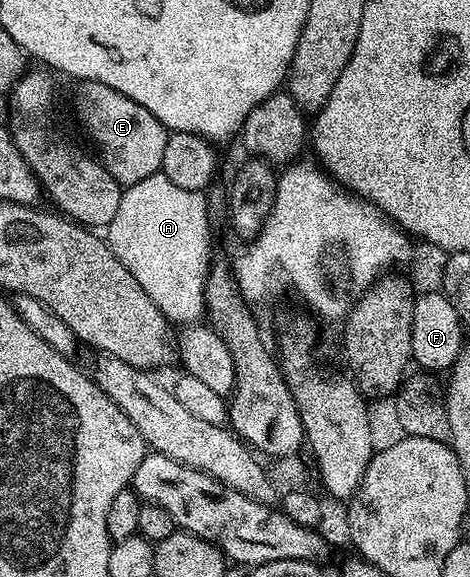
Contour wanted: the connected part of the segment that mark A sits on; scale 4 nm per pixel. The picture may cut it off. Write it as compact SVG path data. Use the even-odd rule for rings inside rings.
M163 174L150 175L145 177L145 181L137 181L131 187L126 188L121 197L121 205L117 205L117 214L113 216L113 221L105 228L105 242L111 248L121 265L125 265L129 269L129 273L133 273L133 277L137 277L137 285L141 285L145 289L145 293L149 293L149 297L161 309L161 313L172 324L178 325L194 325L198 324L205 315L205 304L203 302L203 294L205 293L205 285L207 284L207 273L213 262L211 256L211 215L207 212L206 194L198 191L190 191L189 189L181 189L177 185L173 185L173 181L169 181L169 177Z

